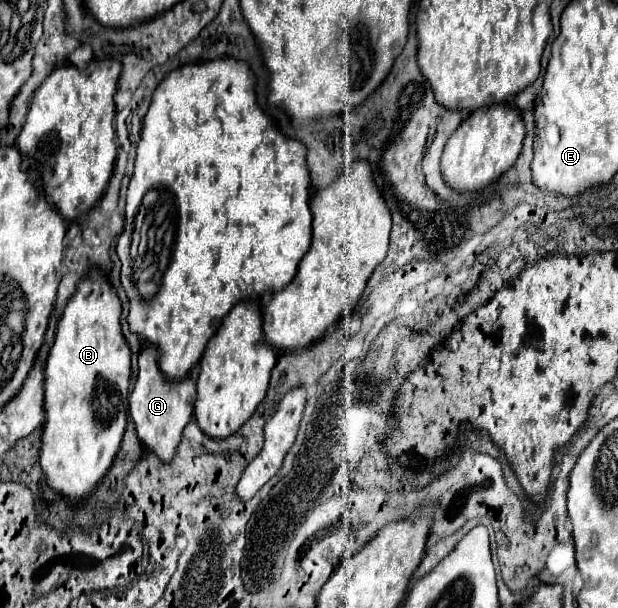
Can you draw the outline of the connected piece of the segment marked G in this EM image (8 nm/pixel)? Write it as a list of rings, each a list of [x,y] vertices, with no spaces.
[[[147,345],[139,355],[139,377],[135,389],[129,397],[129,417],[135,423],[137,435],[147,449],[151,449],[161,461],[171,461],[175,449],[181,441],[183,427],[193,417],[193,403],[195,403],[195,381],[191,377],[183,377],[183,381],[171,381],[159,371],[159,351]]]

